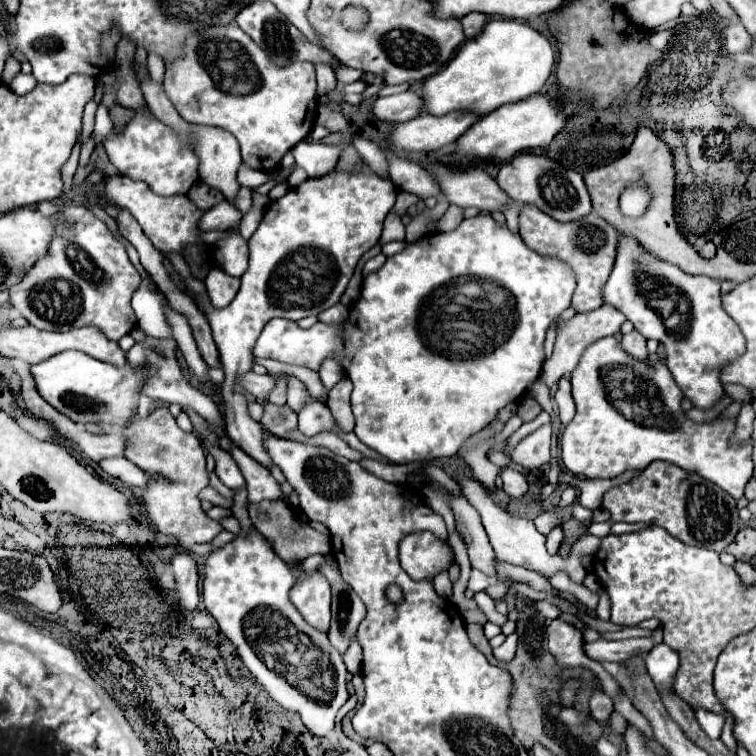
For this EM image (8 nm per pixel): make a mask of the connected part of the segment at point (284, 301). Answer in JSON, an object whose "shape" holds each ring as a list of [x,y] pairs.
{"shape":[[[364,161],[358,171],[346,173],[336,167],[322,177],[306,179],[298,187],[290,189],[284,197],[270,203],[256,233],[250,237],[248,269],[240,277],[242,285],[238,295],[224,309],[214,309],[210,305],[204,283],[194,279],[181,255],[167,254],[190,291],[198,293],[202,299],[202,309],[212,327],[226,373],[226,381],[222,385],[226,431],[238,447],[264,467],[270,467],[272,461],[262,447],[262,425],[248,415],[248,401],[240,383],[242,375],[252,371],[254,343],[262,327],[274,317],[298,321],[302,317],[318,315],[340,301],[360,257],[378,243],[382,223],[394,207],[396,195],[398,189],[394,183],[390,179],[382,179],[382,175],[374,175]]]}

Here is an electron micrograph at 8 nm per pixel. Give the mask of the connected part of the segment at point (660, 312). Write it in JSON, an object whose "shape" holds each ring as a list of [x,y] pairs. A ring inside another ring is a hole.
{"shape":[[[620,237],[616,265],[604,287],[604,301],[620,309],[646,339],[656,339],[664,345],[666,365],[676,385],[694,407],[710,409],[726,395],[720,381],[722,367],[744,355],[746,341],[738,325],[722,309],[718,281],[702,275],[686,275],[678,267],[644,251],[636,241]],[[640,273],[656,277],[652,291],[640,289]]]}

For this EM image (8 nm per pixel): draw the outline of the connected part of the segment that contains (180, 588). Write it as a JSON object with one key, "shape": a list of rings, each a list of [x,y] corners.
{"shape":[[[180,551],[172,559],[174,577],[176,577],[176,595],[184,611],[198,607],[198,563],[192,553]]]}

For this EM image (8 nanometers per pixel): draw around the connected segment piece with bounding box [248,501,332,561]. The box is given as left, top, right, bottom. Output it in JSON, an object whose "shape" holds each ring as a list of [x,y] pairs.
{"shape":[[[278,501],[278,503],[248,503],[248,511],[250,511],[250,519],[254,523],[254,527],[272,541],[274,553],[278,553],[280,559],[284,561],[294,561],[294,559],[306,559],[310,555],[322,553],[328,555],[330,553],[330,541],[316,533],[310,525],[300,525],[294,511],[290,509],[290,505],[286,501]]]}

